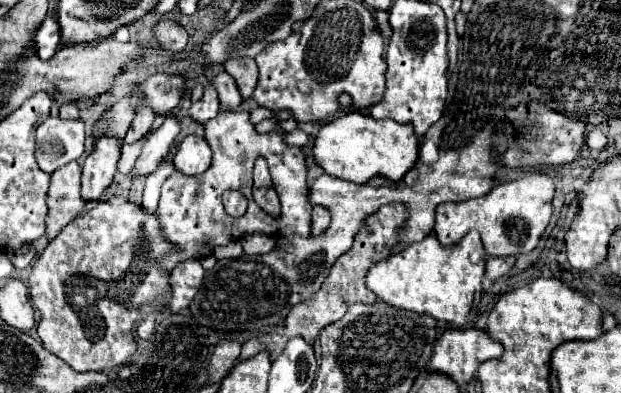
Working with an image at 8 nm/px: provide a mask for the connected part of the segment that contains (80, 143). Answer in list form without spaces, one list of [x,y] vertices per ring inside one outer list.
[[[49,117],[37,127],[35,133],[37,165],[45,173],[55,173],[61,165],[77,161],[85,151],[85,129],[83,121],[63,121]]]

